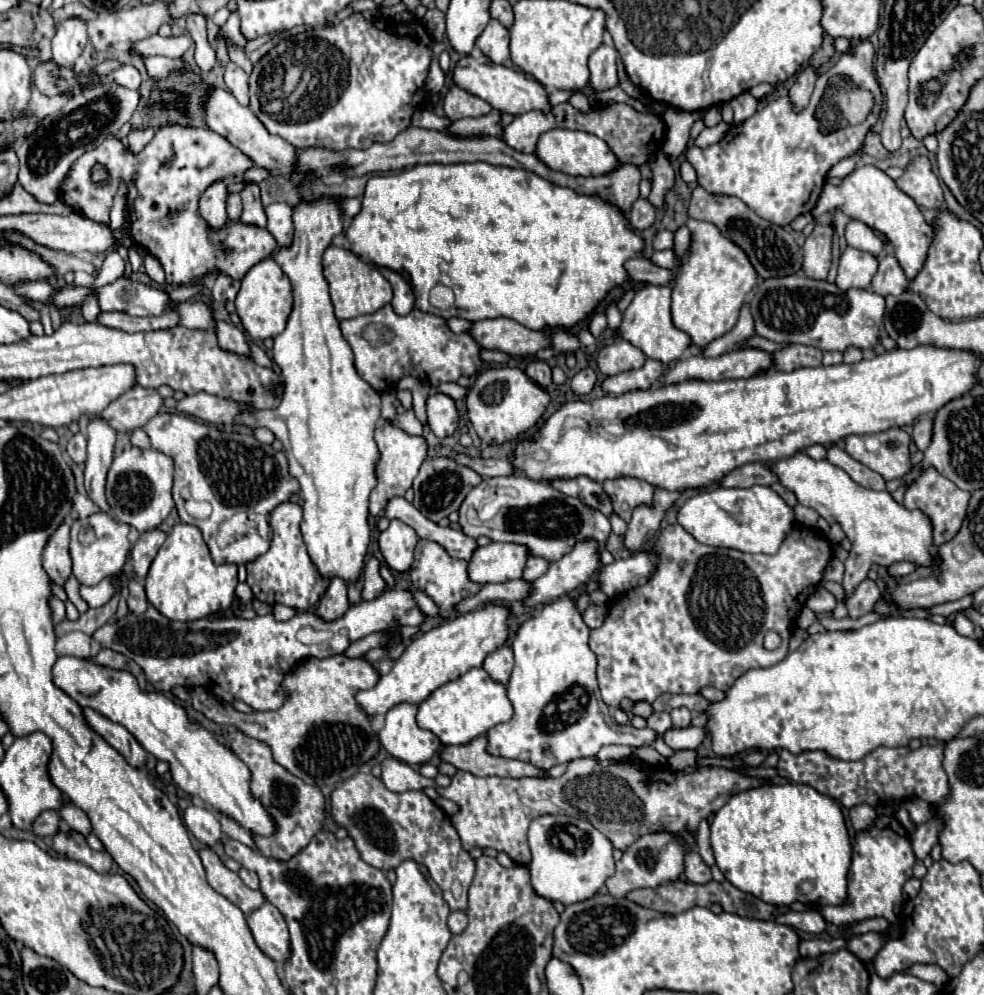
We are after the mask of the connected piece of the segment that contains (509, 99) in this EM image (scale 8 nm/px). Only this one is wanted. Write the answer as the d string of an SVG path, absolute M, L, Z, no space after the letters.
M466 55L456 63L456 69L452 73L454 83L468 93L488 101L496 111L500 113L510 113L510 115L522 115L528 111L542 111L550 113L552 105L548 101L548 91L544 89L542 83L532 79L530 75L522 71L514 71L512 67L506 65L496 65L484 55Z

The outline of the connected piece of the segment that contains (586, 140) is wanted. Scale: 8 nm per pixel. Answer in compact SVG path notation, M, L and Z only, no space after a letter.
M550 129L542 133L536 143L536 157L540 157L540 161L544 161L544 165L548 165L552 171L560 171L566 175L582 175L582 177L604 175L620 165L620 161L614 157L610 147L602 139L598 139L592 133L570 131L570 129Z

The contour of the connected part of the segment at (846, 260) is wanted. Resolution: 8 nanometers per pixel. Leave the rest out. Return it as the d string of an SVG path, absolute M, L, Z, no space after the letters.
M848 247L840 257L836 285L838 289L868 289L872 277L876 275L876 269L878 269L876 257Z

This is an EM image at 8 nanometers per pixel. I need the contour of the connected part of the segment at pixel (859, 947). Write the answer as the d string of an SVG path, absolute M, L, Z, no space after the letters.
M866 933L866 935L860 935L860 937L848 941L848 949L866 965L870 965L874 961L874 957L882 945L884 945L884 941L880 939L878 933Z

